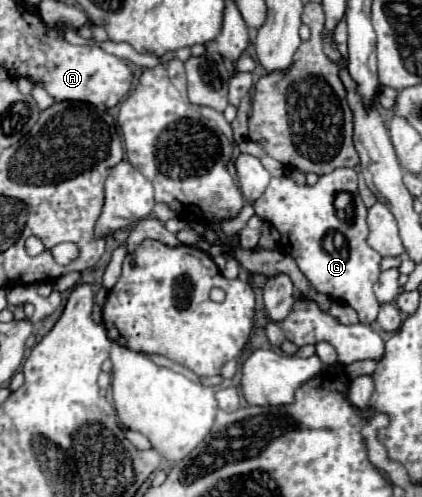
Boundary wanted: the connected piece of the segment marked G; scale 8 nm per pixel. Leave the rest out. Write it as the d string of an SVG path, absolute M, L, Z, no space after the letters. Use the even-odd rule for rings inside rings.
M338 168L324 174L314 186L296 184L288 176L272 178L266 192L254 202L254 212L280 232L280 246L298 262L298 268L318 292L352 306L364 324L376 320L380 304L372 288L382 272L382 256L366 244L366 208L358 196L358 176L354 168ZM340 192L352 196L354 214L350 220L338 218L338 210L334 208L334 200Z

